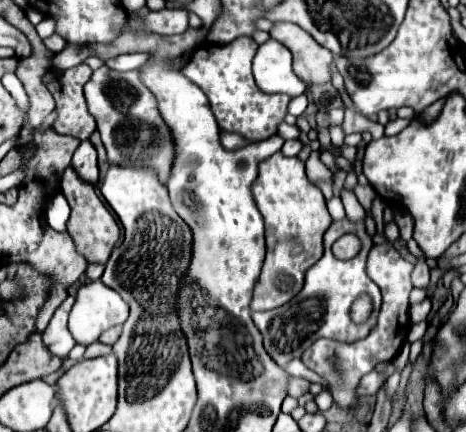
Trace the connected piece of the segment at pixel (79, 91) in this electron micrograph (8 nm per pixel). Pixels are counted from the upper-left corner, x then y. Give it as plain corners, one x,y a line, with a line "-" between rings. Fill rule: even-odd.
79,64
63,72
49,70
45,74
43,82
57,104
57,118
53,122
57,134
71,134
79,140
87,140
95,132
95,118
87,112
83,98
83,86
91,78
91,72
87,64

